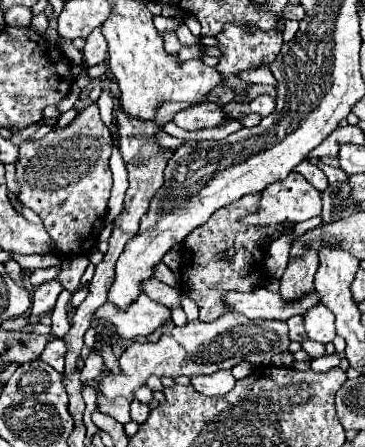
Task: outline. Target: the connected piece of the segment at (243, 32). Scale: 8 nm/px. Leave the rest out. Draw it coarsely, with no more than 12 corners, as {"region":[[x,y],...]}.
{"region":[[226,23],[216,35],[222,85],[244,99],[240,73],[270,67],[284,45],[278,25]]}

